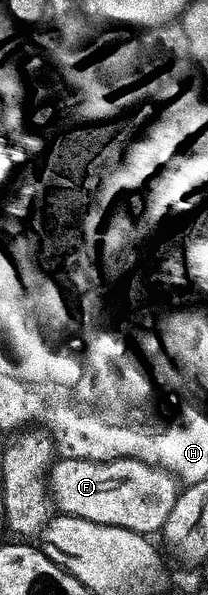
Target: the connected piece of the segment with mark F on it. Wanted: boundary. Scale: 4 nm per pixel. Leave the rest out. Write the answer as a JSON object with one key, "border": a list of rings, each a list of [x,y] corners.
{"border":[[[62,458],[51,468],[48,488],[55,509],[63,515],[147,536],[163,531],[182,493],[177,477],[136,459],[96,463]]]}

